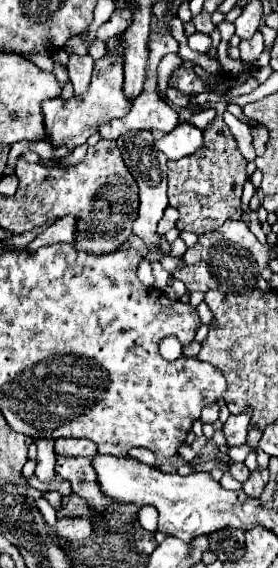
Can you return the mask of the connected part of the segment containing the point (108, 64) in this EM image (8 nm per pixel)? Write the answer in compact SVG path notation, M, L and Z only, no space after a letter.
M120 38L118 52L106 50L106 56L102 56L100 60L94 62L90 88L84 94L72 96L70 100L52 98L52 100L42 102L44 124L46 124L46 130L50 136L50 144L68 146L70 150L74 150L76 146L86 144L86 140L92 134L96 134L98 124L108 122L112 118L126 116L126 112L130 110L132 104L126 100L126 96L122 92L122 80L124 80L124 72L122 72L122 38Z

